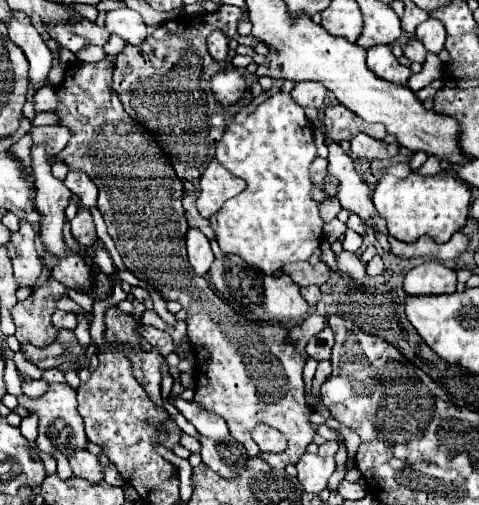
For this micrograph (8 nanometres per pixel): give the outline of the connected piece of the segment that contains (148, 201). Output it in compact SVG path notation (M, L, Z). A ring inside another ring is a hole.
M112 57L98 63L78 61L66 69L64 83L56 89L60 99L56 115L60 123L72 131L72 139L66 145L66 149L62 149L60 155L54 157L52 161L56 159L64 161L70 169L84 171L94 181L94 185L98 187L98 209L104 215L108 233L114 239L116 249L122 255L122 261L128 267L128 271L132 271L138 279L156 287L164 295L164 299L178 301L188 311L186 317L188 339L192 347L196 347L194 401L198 401L198 405L220 415L226 421L232 437L244 445L248 457L260 455L274 469L284 469L288 463L296 465L298 459L306 453L306 447L312 443L316 429L308 419L312 409L304 401L302 369L306 361L294 349L294 345L286 341L286 329L282 325L258 325L254 321L248 321L246 317L238 315L232 307L228 307L210 289L204 277L200 279L198 275L194 275L186 255L188 223L182 207L182 195L184 195L182 181L178 179L170 159L154 141L154 137L124 111L118 95L112 89L112 71L114 71ZM260 423L270 425L280 433L284 433L288 441L286 451L282 453L260 451L260 447L252 439L252 429Z

